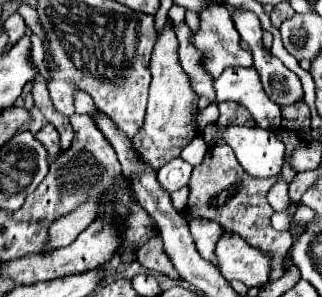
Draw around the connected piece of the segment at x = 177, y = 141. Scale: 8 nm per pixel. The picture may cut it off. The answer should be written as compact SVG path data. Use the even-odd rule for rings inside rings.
M167 20L163 30L157 32L157 42L151 52L151 88L149 88L149 104L147 104L147 116L145 124L139 130L139 134L133 138L133 148L139 152L139 156L149 162L153 168L161 168L167 162L179 158L181 150L199 136L197 126L197 102L199 96L191 88L189 74L183 70L179 60L179 40L173 30L173 22Z

